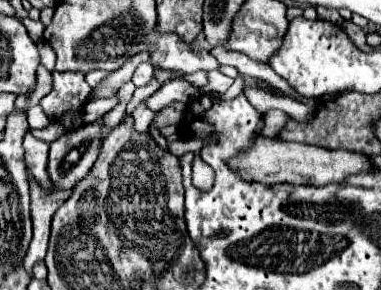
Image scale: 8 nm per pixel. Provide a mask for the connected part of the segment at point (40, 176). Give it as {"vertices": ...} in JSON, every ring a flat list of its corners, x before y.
{"vertices":[[28,131,26,133,26,139,24,139,24,151,26,151,26,167,34,173,34,177,40,181,42,187,48,187,48,189,54,189,50,187,50,179,46,179,46,159,48,159,48,143,32,137,32,133]]}

